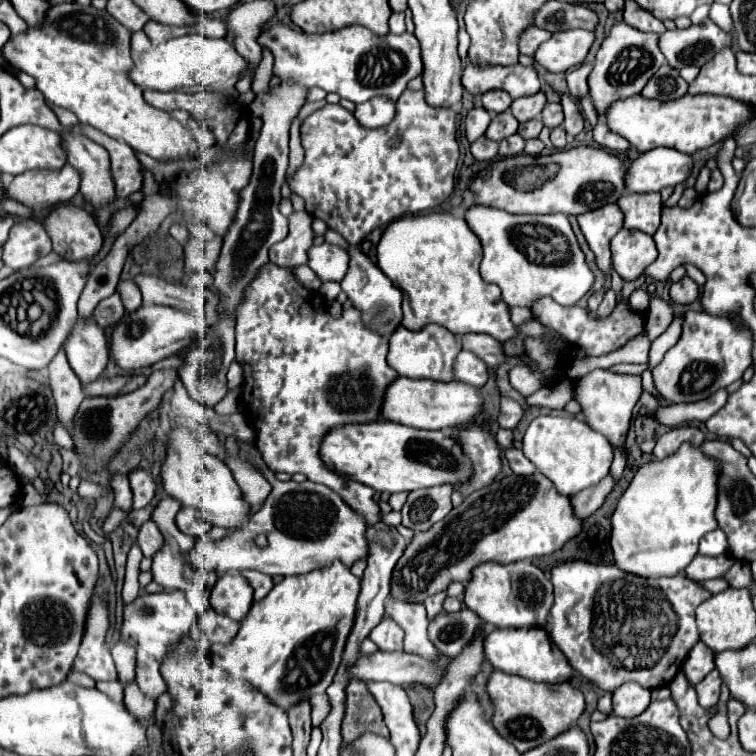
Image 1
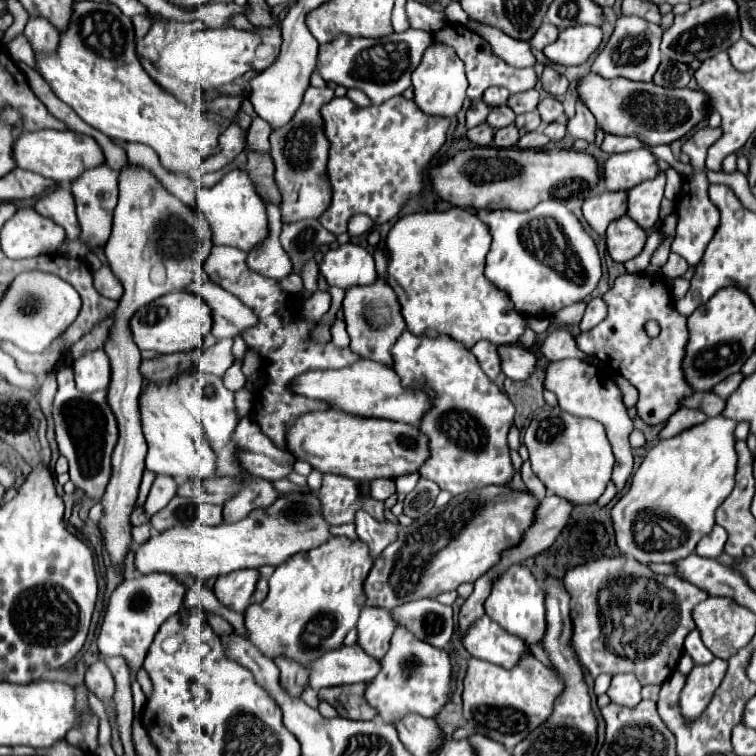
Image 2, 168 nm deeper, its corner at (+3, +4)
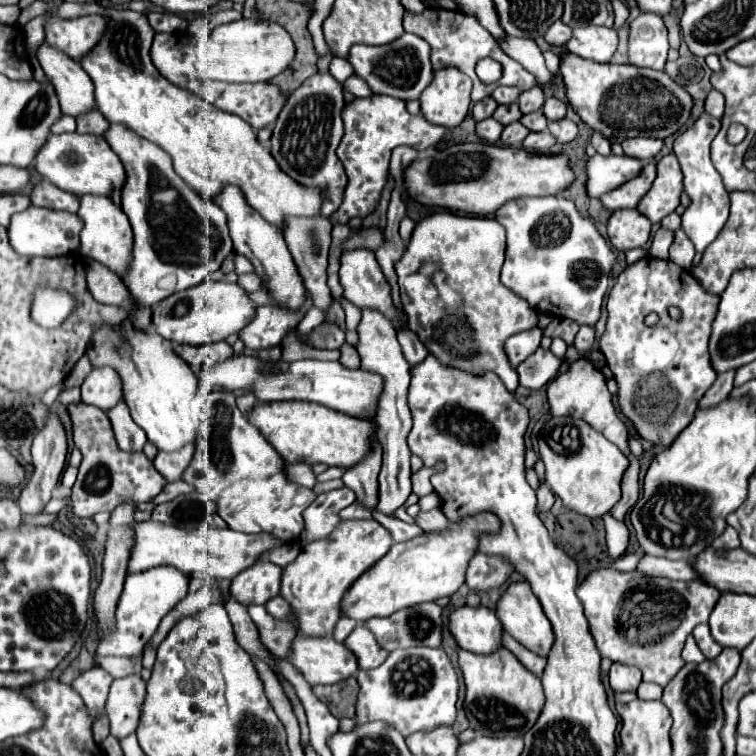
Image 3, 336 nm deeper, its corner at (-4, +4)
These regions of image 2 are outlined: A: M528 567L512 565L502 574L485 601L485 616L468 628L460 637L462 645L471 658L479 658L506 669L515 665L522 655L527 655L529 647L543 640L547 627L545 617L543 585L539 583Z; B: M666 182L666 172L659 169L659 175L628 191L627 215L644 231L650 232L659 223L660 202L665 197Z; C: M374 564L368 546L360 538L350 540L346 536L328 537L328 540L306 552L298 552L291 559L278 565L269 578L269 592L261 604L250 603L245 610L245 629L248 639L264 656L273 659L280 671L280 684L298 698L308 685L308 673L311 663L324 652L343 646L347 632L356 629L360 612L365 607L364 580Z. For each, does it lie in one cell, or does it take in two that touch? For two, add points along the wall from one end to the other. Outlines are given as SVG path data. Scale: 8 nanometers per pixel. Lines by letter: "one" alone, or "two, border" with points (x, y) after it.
A: two, border (485, 615), (488, 615), (509, 633), (520, 637), (529, 646)
B: one
C: two, border (273, 659), (277, 657), (293, 658), (307, 669)

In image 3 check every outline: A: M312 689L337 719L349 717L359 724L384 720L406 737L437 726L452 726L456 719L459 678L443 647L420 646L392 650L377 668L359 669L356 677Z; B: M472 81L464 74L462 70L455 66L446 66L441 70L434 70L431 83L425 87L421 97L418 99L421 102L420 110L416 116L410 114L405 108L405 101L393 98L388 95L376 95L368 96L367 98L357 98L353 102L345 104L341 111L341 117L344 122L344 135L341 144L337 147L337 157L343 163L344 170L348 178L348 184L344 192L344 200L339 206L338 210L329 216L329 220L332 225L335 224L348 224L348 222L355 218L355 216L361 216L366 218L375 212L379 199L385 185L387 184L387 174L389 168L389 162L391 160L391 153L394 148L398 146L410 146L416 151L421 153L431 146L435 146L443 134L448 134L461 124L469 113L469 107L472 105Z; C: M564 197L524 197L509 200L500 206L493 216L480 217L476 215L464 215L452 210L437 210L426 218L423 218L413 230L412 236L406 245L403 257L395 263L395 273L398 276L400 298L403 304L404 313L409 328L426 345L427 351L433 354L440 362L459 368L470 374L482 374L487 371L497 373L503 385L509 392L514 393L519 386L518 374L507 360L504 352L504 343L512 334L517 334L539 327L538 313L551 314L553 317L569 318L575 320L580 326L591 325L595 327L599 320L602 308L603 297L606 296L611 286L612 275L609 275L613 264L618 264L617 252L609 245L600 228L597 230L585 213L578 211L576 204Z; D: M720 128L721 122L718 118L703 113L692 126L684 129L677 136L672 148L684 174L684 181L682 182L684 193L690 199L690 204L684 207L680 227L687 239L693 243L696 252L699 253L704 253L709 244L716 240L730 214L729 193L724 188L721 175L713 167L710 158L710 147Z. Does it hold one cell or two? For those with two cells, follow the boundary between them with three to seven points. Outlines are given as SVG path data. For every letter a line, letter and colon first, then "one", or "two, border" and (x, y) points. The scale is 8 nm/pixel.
A: two, border (356, 677), (359, 688), (355, 702), (355, 719)
B: two, border (421, 112), (431, 123), (442, 125), (448, 130)
C: two, border (493, 216), (505, 230), (505, 250), (499, 278), (537, 313)
D: one

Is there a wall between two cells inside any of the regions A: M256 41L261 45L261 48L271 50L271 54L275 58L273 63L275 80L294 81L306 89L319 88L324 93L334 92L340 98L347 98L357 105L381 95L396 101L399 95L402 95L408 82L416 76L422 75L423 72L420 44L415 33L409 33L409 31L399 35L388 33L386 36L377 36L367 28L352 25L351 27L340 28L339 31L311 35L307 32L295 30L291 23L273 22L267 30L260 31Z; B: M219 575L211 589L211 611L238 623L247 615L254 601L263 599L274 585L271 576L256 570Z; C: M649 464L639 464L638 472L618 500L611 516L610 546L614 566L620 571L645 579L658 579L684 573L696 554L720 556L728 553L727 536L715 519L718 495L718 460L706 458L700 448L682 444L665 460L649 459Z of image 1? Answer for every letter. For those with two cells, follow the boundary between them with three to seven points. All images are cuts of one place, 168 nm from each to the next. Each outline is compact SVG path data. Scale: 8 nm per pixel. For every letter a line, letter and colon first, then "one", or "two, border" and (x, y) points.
A: one
B: two, border (240, 572), (248, 581), (253, 591), (254, 600)
C: two, border (718, 527), (709, 531), (699, 541), (698, 553)

